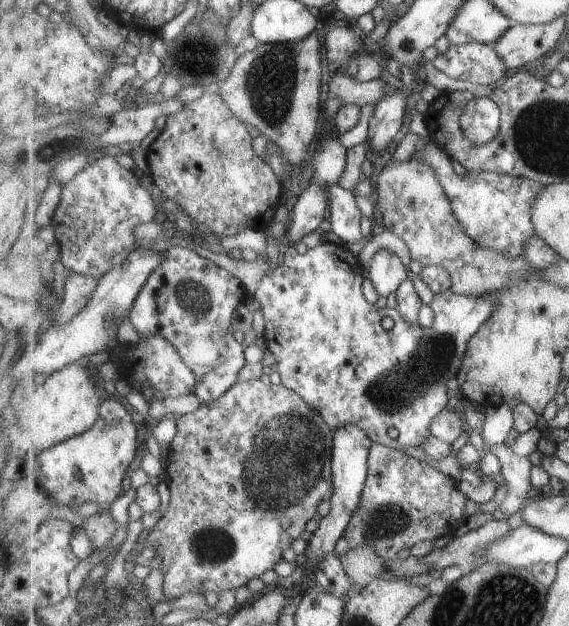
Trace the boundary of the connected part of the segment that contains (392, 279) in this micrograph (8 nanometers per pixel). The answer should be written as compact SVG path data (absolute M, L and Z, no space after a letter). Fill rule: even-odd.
M381 249L374 255L369 270L379 293L387 298L397 292L412 275L403 259L389 249Z

